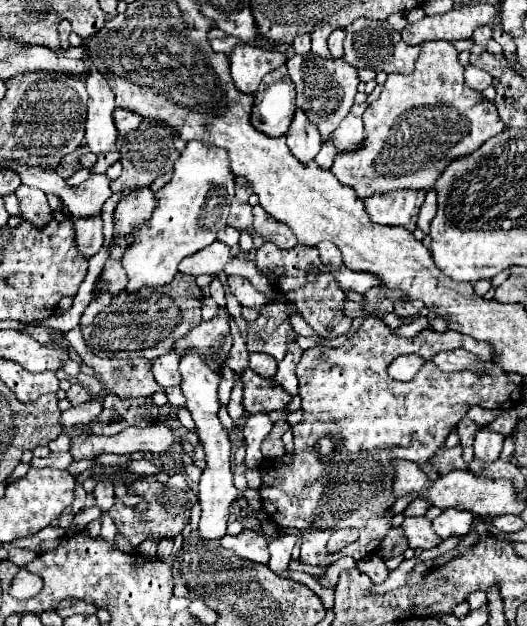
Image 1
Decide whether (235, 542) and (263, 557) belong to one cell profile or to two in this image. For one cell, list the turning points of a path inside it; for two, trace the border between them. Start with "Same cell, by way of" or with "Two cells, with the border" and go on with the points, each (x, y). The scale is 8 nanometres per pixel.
Same cell, by way of (250, 551)

